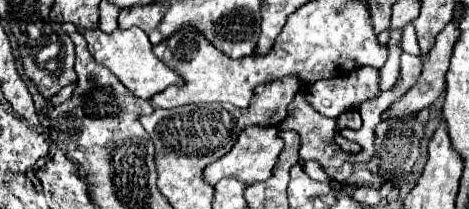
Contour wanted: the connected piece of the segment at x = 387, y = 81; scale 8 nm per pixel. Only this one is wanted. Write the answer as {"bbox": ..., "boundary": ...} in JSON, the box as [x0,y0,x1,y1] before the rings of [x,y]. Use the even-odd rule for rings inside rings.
{"bbox":[379,29,402,92],"boundary":[[[402,29],[394,30],[390,33],[388,41],[389,55],[386,63],[379,69],[379,88],[381,92],[389,90],[396,82],[400,71],[400,55],[402,53],[399,48],[399,42],[402,37]]]}

